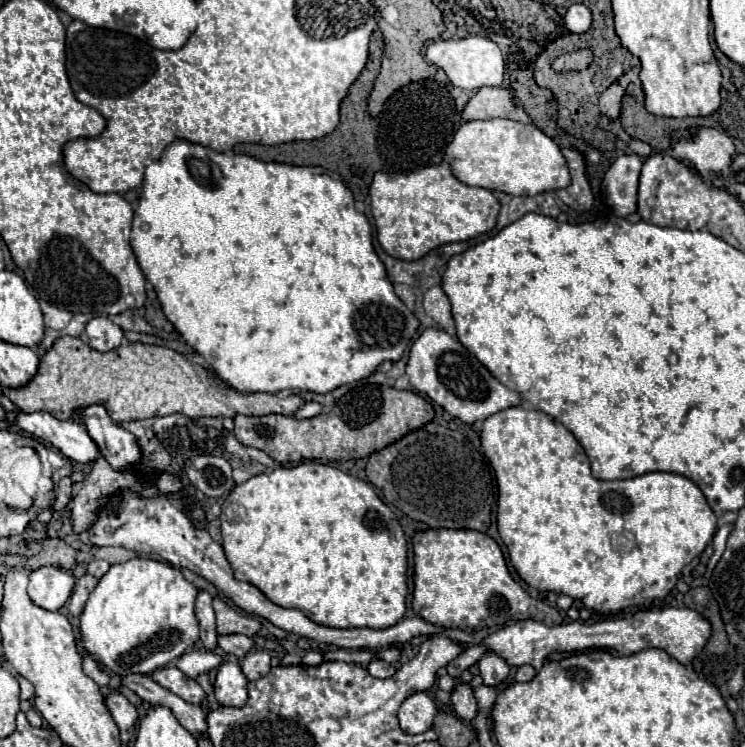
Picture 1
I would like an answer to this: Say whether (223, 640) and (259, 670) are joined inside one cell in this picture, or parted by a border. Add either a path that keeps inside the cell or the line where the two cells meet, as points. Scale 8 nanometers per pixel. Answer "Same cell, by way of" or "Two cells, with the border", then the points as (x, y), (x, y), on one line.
Two cells, with the border (241, 660), (247, 654), (249, 654), (251, 650), (256, 648)

